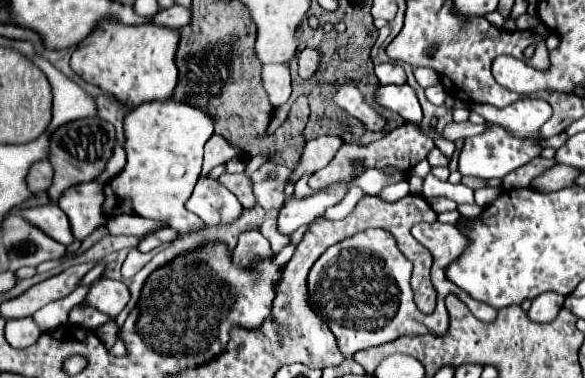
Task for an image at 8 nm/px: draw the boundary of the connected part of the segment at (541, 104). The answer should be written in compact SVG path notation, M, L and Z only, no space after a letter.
M522 97L506 109L490 105L470 105L474 113L482 115L488 123L502 125L518 139L538 139L538 129L550 119L552 107L544 99Z

